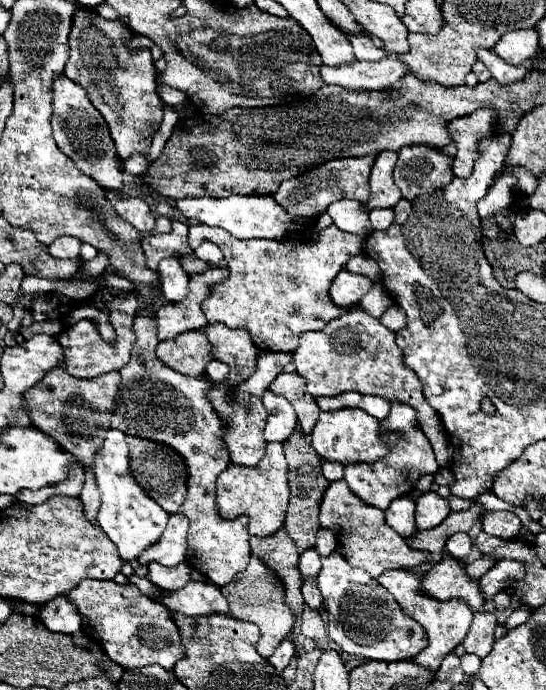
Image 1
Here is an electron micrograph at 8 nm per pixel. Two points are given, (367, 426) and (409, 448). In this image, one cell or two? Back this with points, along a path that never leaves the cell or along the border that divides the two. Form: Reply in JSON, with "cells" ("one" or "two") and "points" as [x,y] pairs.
{"cells":"two","points":[[345,466],[356,463],[375,463],[386,457],[387,454],[390,454],[390,451],[400,441],[403,441],[403,433],[383,428],[383,420]]}

